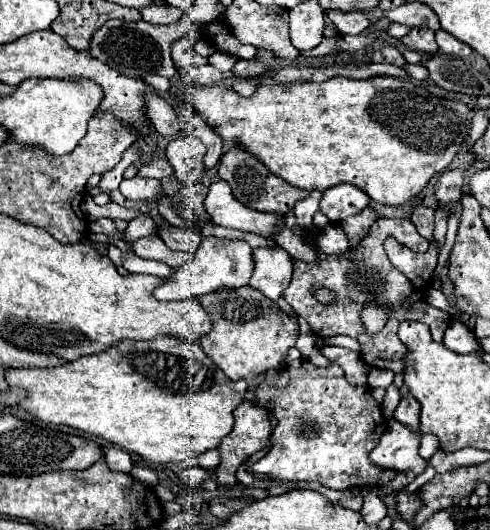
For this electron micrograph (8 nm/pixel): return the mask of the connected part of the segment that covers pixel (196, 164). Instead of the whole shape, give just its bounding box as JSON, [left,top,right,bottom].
[167,136,205,184]

